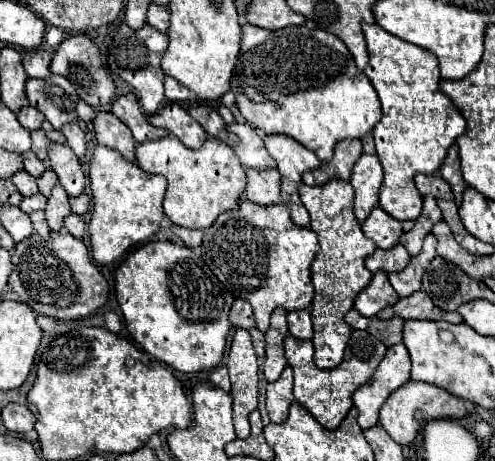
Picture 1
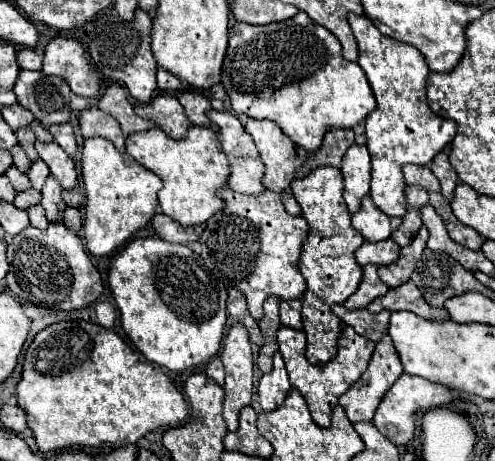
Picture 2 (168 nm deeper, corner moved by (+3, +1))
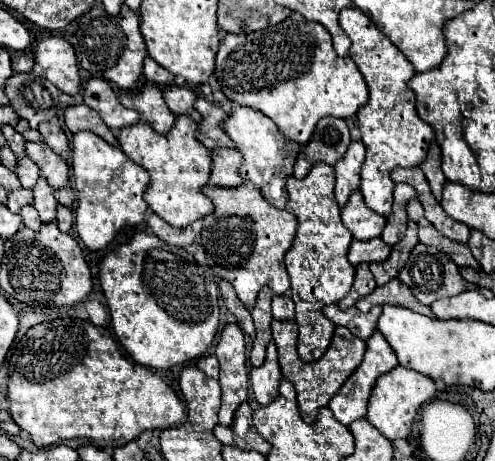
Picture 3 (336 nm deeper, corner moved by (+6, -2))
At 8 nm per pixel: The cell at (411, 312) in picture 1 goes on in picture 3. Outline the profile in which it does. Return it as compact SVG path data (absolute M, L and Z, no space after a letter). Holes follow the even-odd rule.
M397 278L391 280L391 282L385 284L385 286L377 286L377 288L367 296L367 300L369 300L371 304L379 304L379 306L383 306L383 304L403 306L403 308L409 308L409 310L415 310L415 312L419 312L419 314L425 314L425 316L433 318L431 308L429 308L429 306L423 306L423 304L411 294L411 290L409 290L401 280L397 280Z

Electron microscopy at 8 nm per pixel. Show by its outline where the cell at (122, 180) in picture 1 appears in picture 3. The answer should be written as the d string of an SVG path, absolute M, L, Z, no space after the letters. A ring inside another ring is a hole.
M93 132L73 134L71 146L77 190L77 234L89 250L103 250L123 226L135 226L145 220L147 202L143 200L143 192L149 184L149 174L139 164L131 162L121 148L113 148Z

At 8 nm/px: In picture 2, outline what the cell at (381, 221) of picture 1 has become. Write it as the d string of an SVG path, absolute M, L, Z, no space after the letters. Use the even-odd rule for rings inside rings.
M368 195L362 199L360 211L352 215L352 225L370 243L378 243L378 241L388 239L398 229L400 223L402 223L400 217L390 217L384 211L376 209L376 205L372 203L372 199Z

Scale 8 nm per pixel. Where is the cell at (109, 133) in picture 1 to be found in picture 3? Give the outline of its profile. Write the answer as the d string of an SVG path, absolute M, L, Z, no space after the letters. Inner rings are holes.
M73 104L65 108L63 114L65 126L71 132L81 132L81 130L89 130L95 132L97 136L101 136L103 140L107 140L111 146L119 146L115 134L107 128L107 124L101 120L101 116L97 116L97 112L93 112L87 104Z

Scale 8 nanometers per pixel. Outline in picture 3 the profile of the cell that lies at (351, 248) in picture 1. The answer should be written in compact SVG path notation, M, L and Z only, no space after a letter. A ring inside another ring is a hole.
M315 164L303 180L291 176L287 180L289 202L287 208L297 216L299 228L291 248L285 254L285 266L291 280L291 298L295 302L295 322L299 324L297 352L305 362L313 362L325 354L335 334L335 324L327 320L321 310L327 304L339 302L351 288L355 266L347 260L347 250L353 234L343 226L339 204L333 194L335 172L329 164Z

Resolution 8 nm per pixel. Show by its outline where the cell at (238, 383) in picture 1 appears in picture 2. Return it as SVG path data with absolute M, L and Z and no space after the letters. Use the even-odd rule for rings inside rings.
M236 323L224 339L222 363L226 367L226 399L224 399L224 421L228 431L238 427L240 409L250 405L252 399L252 349L248 341L248 331L244 325Z

